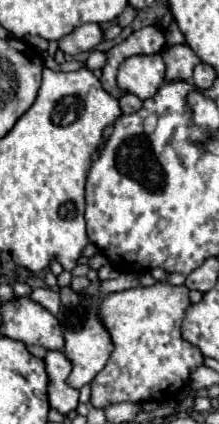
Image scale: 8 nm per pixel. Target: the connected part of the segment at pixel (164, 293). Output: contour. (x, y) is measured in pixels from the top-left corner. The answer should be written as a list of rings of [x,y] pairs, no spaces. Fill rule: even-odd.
[[[157,282],[149,288],[131,288],[123,292],[113,292],[103,298],[99,316],[103,326],[107,328],[113,352],[105,368],[93,378],[91,382],[91,404],[95,408],[107,408],[117,402],[161,402],[177,394],[197,366],[203,364],[203,354],[189,342],[181,338],[181,320],[185,310],[191,306],[189,302],[189,288],[187,286],[169,286],[165,282]]]

